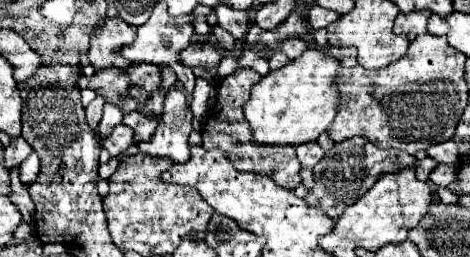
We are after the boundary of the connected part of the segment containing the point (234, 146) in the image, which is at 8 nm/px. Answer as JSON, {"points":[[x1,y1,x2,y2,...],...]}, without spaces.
{"points":[[238,68,234,74,230,74,228,78,224,78,218,84,218,96,214,106,208,112,208,120,204,124,202,130,202,138,204,138,204,146,206,148,220,148,226,158,230,158,230,162,234,164,234,168,238,172,254,172,254,174,264,174,270,176,278,186,282,188,290,188,294,190,302,178,300,178,300,162,296,158,296,150,294,146,260,146,252,142,252,134,250,134,250,126,244,118,244,102,250,96,250,90,256,82,260,82,260,74,248,68]]}

